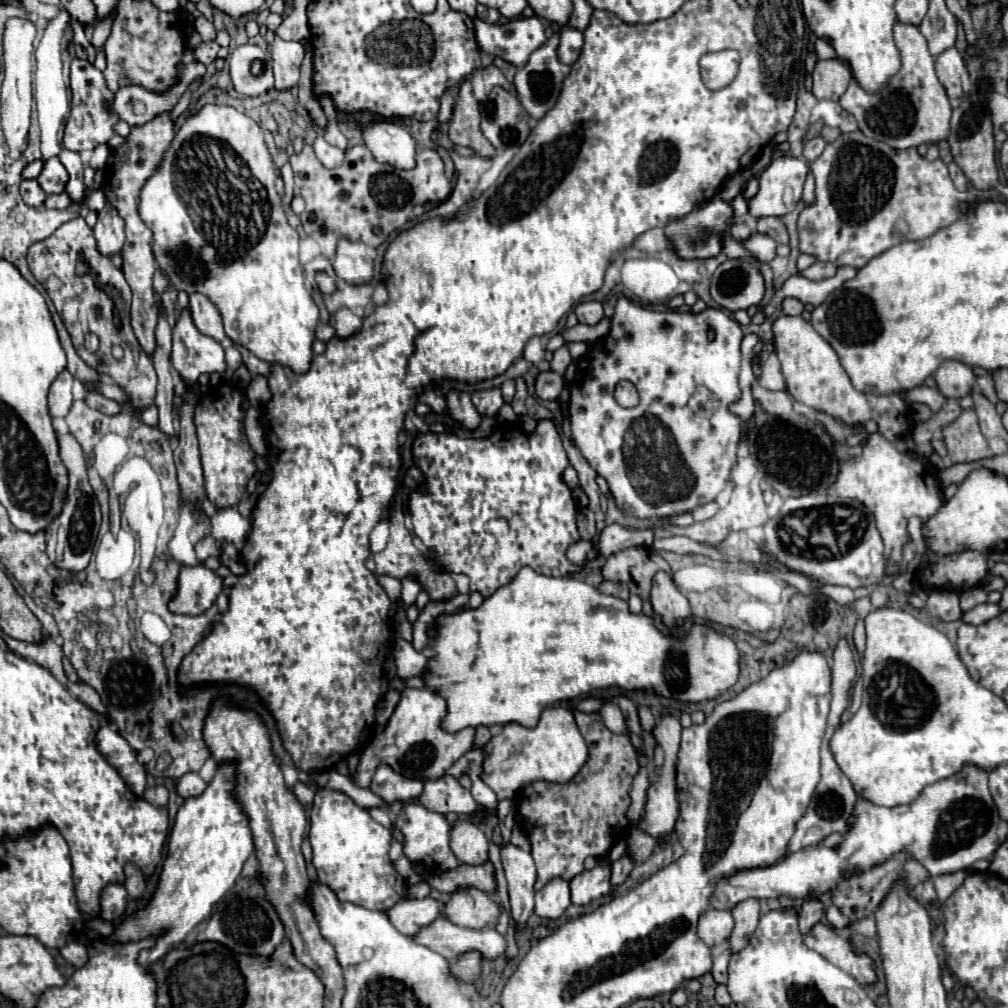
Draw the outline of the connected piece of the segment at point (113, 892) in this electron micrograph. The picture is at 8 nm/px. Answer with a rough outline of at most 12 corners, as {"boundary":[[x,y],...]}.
{"boundary":[[108,884],[102,890],[102,918],[124,916],[126,888]]}

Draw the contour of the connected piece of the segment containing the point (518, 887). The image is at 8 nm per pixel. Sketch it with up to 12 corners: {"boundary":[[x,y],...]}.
{"boundary":[[502,846],[510,912],[522,930],[534,910],[530,852]]}

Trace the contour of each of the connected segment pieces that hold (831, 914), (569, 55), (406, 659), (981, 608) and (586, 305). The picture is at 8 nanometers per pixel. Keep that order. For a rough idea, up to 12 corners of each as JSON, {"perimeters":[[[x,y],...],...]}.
{"perimeters":[[[836,906],[826,910],[828,922],[836,928],[850,924]],[[576,28],[560,32],[558,56],[562,64],[574,64],[584,36]],[[398,638],[394,664],[398,678],[414,678],[428,658]],[[978,604],[962,616],[966,624],[982,624],[998,616],[998,604]],[[580,302],[580,324],[598,324],[604,318],[600,302]]]}

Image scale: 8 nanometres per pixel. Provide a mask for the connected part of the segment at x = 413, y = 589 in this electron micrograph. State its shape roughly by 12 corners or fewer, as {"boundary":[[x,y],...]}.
{"boundary":[[416,578],[402,581],[401,599],[405,609],[415,603],[421,590]]}

